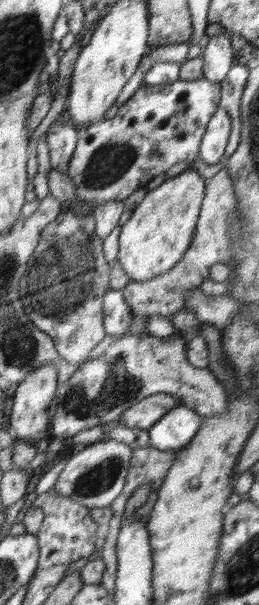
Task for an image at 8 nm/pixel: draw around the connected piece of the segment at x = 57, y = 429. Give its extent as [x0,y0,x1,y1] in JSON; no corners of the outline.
[52,330,228,439]

